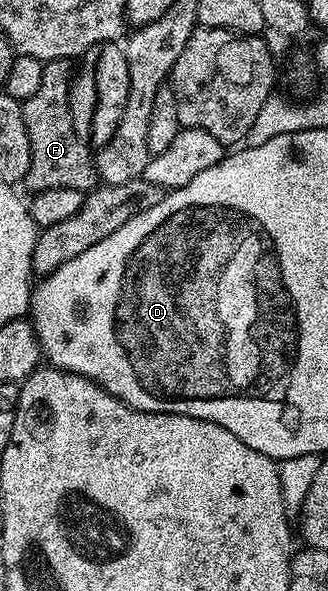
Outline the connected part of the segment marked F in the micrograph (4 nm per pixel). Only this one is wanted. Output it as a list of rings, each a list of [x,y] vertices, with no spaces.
[[[46,60],[43,65],[41,87],[35,95],[22,100],[25,129],[29,129],[35,191],[64,187],[86,193],[97,183],[92,148],[84,143],[81,137],[77,137],[77,129],[73,129],[73,117],[69,109],[72,78],[73,67],[68,60]]]

